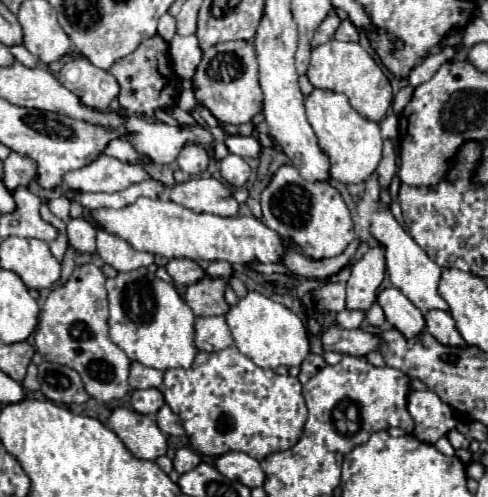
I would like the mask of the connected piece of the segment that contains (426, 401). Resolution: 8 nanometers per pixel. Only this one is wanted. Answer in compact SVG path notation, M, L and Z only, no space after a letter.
M413 390L407 400L411 418L415 420L415 436L421 442L435 444L439 438L447 436L457 426L455 412L447 402L441 402L435 392Z

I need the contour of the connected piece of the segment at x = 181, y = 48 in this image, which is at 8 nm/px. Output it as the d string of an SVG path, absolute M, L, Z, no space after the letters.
M175 34L169 44L169 58L179 78L191 78L195 74L197 64L201 62L201 48L197 48L197 38Z

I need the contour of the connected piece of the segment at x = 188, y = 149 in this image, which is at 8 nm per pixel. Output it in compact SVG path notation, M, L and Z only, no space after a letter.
M187 144L177 158L179 168L189 174L189 176L199 176L201 172L205 172L207 164L209 164L209 154L203 146L199 144Z

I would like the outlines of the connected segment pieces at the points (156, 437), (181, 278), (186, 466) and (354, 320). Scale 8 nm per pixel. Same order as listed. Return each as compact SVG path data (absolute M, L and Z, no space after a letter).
M115 408L109 418L109 426L135 458L157 460L167 452L167 438L157 428L157 422L145 414Z
M181 258L181 260L169 260L165 270L173 278L175 284L183 284L183 286L193 284L193 282L197 282L197 280L201 280L205 276L203 268L197 262L185 260L185 258Z
M179 448L177 454L175 454L173 464L175 464L175 470L179 474L185 474L185 472L193 470L197 464L201 464L201 456L191 448Z
M343 310L337 314L337 324L345 330L359 328L363 320L365 320L365 312L357 312L357 310Z

